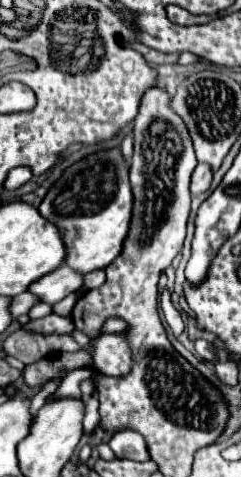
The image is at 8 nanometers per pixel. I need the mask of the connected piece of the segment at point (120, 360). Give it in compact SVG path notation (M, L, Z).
M123 333L103 335L93 345L93 361L101 373L119 377L127 375L131 369L131 353L125 343Z

